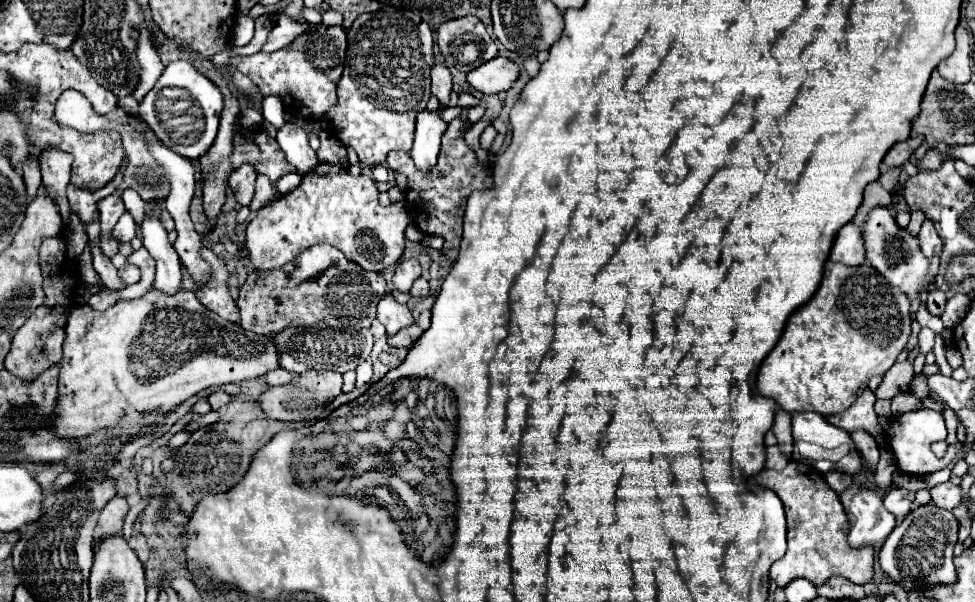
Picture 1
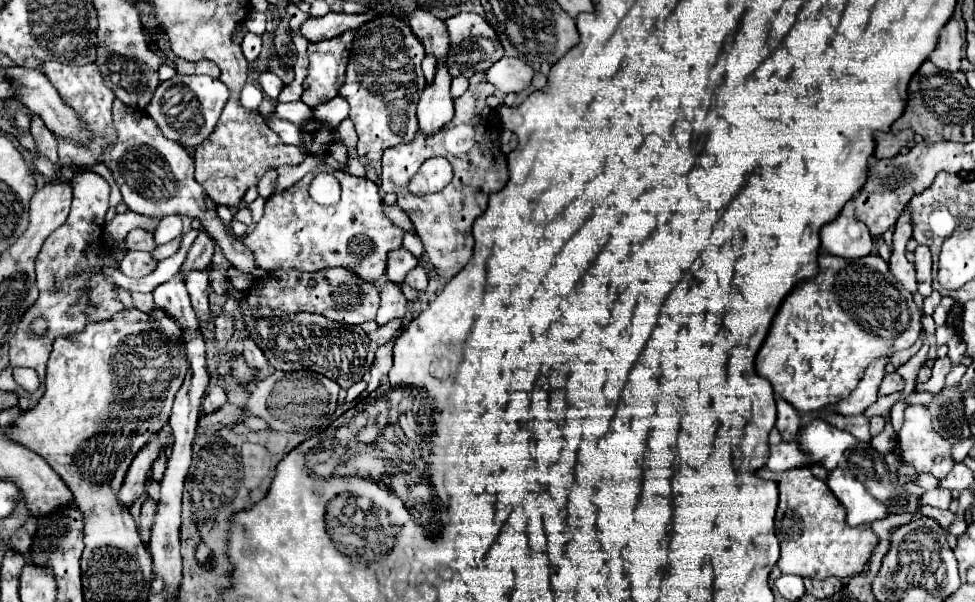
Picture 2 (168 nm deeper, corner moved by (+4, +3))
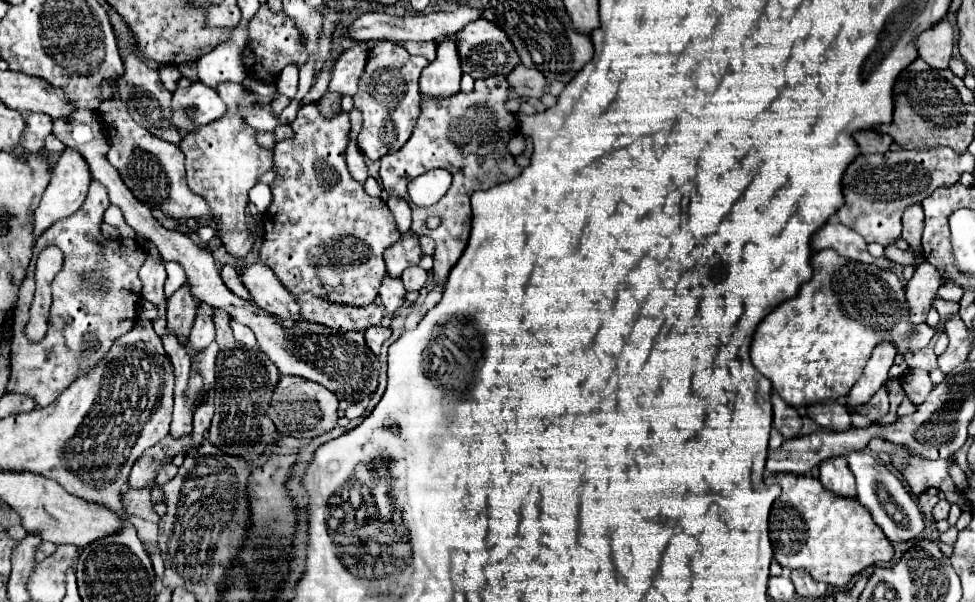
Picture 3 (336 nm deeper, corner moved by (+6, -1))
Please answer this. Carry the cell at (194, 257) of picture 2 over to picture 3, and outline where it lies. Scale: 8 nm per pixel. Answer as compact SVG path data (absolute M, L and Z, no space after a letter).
M184 284L168 300L168 310L166 310L168 332L172 336L176 336L180 344L186 342L186 338L190 336L190 330L192 330L194 318L196 318L196 308L198 308L198 300L190 294L188 284Z

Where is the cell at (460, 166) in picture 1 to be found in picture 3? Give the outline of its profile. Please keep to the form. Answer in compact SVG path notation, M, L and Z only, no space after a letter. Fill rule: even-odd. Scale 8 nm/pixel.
M494 76L494 78L486 78L486 80L476 80L476 86L470 94L458 92L450 98L422 98L422 104L420 104L422 112L420 112L420 118L416 122L416 128L414 128L410 140L398 152L386 154L380 160L382 162L380 164L382 186L390 196L406 198L410 180L428 172L430 168L444 168L452 174L452 186L438 204L428 206L428 208L420 208L420 206L412 204L412 220L414 220L412 232L420 234L420 236L426 234L426 236L434 238L434 242L436 242L432 276L438 284L446 282L450 270L454 268L454 264L458 262L458 258L462 256L462 252L468 244L468 236L470 236L470 228L472 228L470 226L470 222L472 222L470 196L480 188L482 190L492 188L492 186L500 184L502 178L506 182L506 180L516 178L522 172L522 168L514 162L514 156L508 152L506 146L502 146L502 142L498 142L494 146L492 154L488 154L488 156L478 156L478 154L462 156L462 146L466 146L466 142L470 142L470 130L496 130L496 126L506 126L506 134L512 134L512 136L516 134L518 122L514 122L514 114L504 108L504 102L508 100L508 90L510 90L510 86L508 86L506 78ZM480 108L494 112L496 126L494 126L494 122L490 122L490 118L468 118L468 116L474 116ZM458 118L466 118L466 120L458 120ZM450 124L454 124L454 126L450 126ZM450 138L452 138L452 142L450 142ZM430 214L440 214L444 218L444 222L438 226L438 230L426 228L426 218Z

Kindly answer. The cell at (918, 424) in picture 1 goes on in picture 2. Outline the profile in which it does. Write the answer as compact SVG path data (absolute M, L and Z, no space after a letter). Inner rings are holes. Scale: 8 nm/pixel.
M912 404L912 406L906 408L906 412L904 412L904 424L902 424L900 432L898 432L898 444L900 444L900 452L902 452L900 456L902 456L902 460L904 460L908 466L912 466L918 474L928 472L928 474L932 474L934 478L942 480L942 478L946 478L946 474L948 474L948 472L952 470L952 466L954 466L954 460L952 460L952 456L950 456L952 444L950 444L946 438L942 438L942 436L932 428L932 414L930 414L928 406ZM936 454L942 454L942 456L944 456L944 462L936 464L936 462L934 462L934 456L936 456Z

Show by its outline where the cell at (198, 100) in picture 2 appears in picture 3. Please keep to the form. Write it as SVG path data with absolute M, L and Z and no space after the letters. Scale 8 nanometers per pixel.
M196 82L188 88L178 88L172 98L172 122L180 134L192 132L198 126L210 124L224 116L224 102L216 90Z

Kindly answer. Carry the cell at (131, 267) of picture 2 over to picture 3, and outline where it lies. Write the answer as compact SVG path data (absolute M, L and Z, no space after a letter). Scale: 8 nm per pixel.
M148 256L142 270L140 270L140 278L142 278L142 298L156 304L158 310L164 308L166 310L166 302L164 302L164 282L166 282L166 268L160 256Z

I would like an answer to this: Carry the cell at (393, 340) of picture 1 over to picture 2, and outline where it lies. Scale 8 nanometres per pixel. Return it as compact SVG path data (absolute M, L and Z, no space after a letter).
M390 320L384 326L378 326L378 330L370 336L376 344L386 344L390 340L394 340L398 334L402 332L402 320Z

